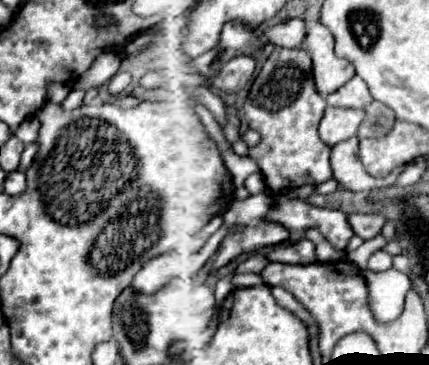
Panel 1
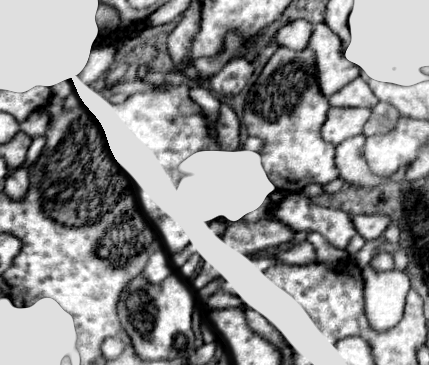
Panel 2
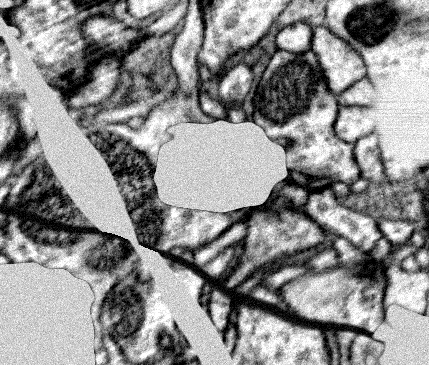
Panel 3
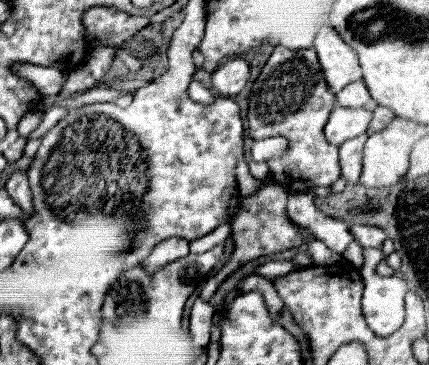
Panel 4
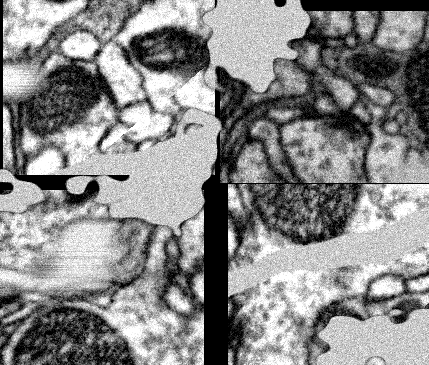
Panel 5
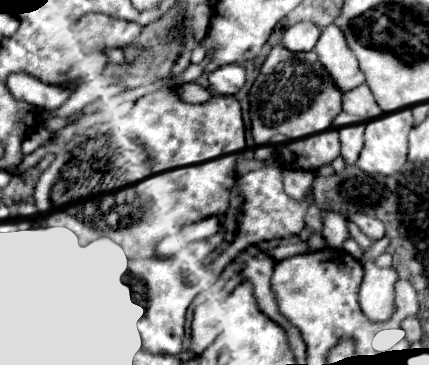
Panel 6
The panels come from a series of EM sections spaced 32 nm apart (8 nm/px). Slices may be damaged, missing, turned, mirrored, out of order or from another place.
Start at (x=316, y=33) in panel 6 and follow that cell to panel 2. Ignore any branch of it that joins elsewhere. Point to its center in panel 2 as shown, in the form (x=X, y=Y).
(x=296, y=36)

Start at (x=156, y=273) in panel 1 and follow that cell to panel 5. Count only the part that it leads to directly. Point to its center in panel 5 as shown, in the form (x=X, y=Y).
(x=386, y=287)

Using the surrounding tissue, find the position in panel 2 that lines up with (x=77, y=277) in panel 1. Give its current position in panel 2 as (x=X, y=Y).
(x=82, y=273)

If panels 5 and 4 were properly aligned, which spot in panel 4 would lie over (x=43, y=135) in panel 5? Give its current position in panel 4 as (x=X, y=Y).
(x=272, y=126)

